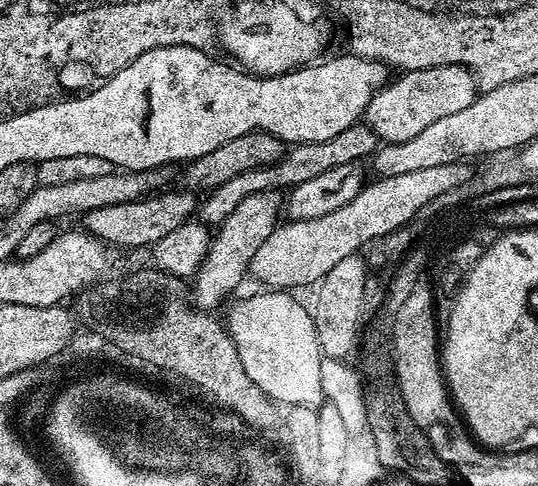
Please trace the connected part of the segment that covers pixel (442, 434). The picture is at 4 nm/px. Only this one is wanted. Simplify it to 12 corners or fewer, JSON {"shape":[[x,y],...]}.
{"shape":[[423,282],[389,320],[406,404],[448,467],[480,459],[449,397]]}

